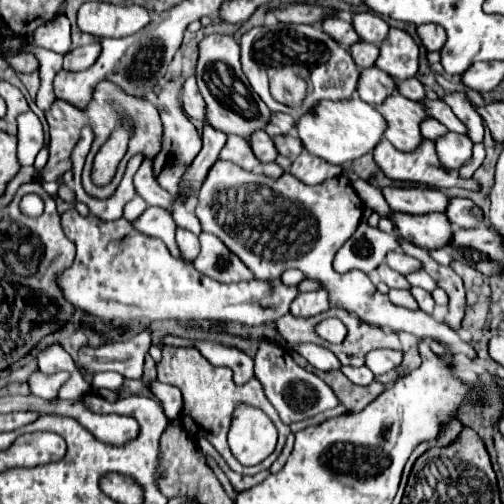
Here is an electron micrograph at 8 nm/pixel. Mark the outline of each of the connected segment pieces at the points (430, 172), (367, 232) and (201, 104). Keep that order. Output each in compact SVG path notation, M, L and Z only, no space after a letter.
M382 140L378 148L374 148L374 162L380 166L380 170L398 182L412 182L412 184L420 184L420 186L430 186L430 188L450 188L450 186L462 186L468 190L480 190L482 186L474 180L460 180L456 170L446 170L440 160L438 154L434 150L434 142L426 140L426 146L422 146L422 150L414 150L414 154L406 154L396 150L388 140Z
M360 222L358 230L338 250L334 258L334 270L340 274L350 270L362 270L370 274L384 262L386 252L394 248L398 248L398 240L394 234L382 232L368 222Z
M196 76L186 78L184 88L182 88L182 104L184 104L184 110L190 118L194 118L194 120L206 118L206 102L204 102L202 94L198 92Z

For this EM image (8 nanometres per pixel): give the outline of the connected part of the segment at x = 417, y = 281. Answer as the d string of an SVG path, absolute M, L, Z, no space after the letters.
M424 270L412 272L410 276L406 276L406 280L410 282L410 286L420 286L420 288L424 288L424 290L428 290L428 292L432 292L432 290L436 288L436 282L434 282Z

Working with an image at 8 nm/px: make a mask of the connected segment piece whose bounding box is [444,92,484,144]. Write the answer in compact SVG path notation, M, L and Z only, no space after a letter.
M450 92L444 96L444 102L454 110L454 114L468 126L468 136L470 140L482 142L484 138L484 124L482 124L482 116L476 112L476 106L470 102L470 98L466 96L466 92Z

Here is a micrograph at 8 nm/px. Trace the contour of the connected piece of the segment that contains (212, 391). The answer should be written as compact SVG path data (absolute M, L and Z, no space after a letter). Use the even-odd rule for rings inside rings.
M164 344L162 348L162 362L158 362L158 380L164 384L172 384L178 386L182 390L184 396L184 422L186 416L190 416L196 426L200 430L208 430L212 434L210 442L216 446L216 450L224 456L224 460L232 460L232 470L234 472L244 472L244 474L256 474L262 472L266 468L270 468L270 464L278 458L278 454L282 452L282 446L286 442L286 436L290 434L290 428L286 424L282 424L282 420L278 418L278 412L274 410L274 406L268 402L268 398L264 396L262 384L252 378L248 384L244 386L236 386L232 380L232 370L224 368L224 366L212 366L200 352L194 352L192 346L172 346L172 344ZM238 404L248 404L254 406L258 410L262 410L264 414L268 414L268 418L274 422L274 426L278 428L278 446L276 450L260 464L256 466L242 466L230 452L228 448L228 418L232 418L234 410Z

